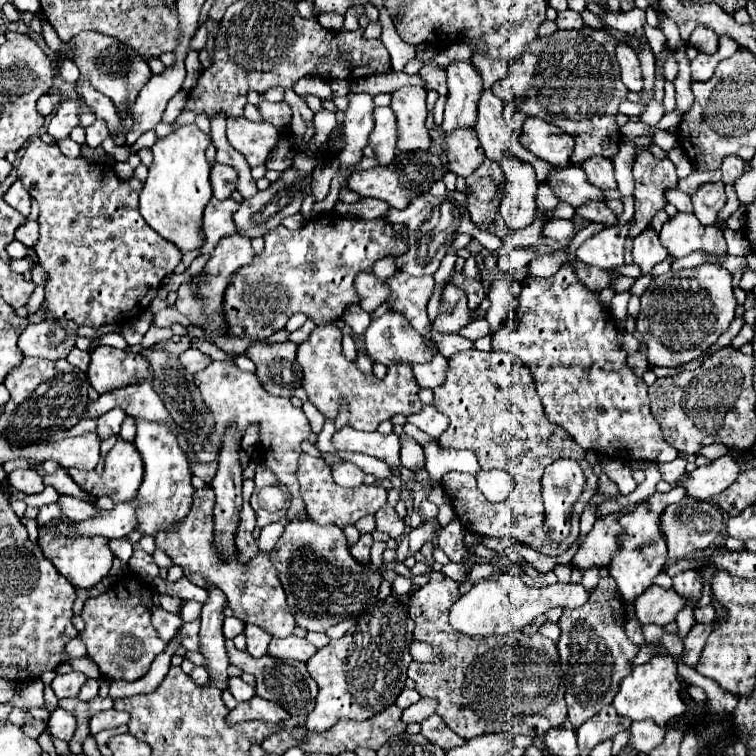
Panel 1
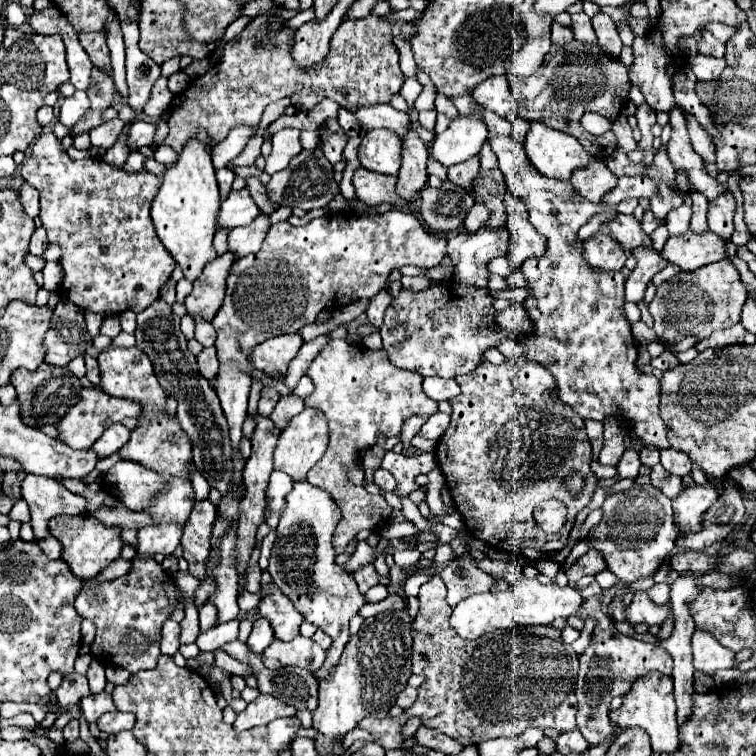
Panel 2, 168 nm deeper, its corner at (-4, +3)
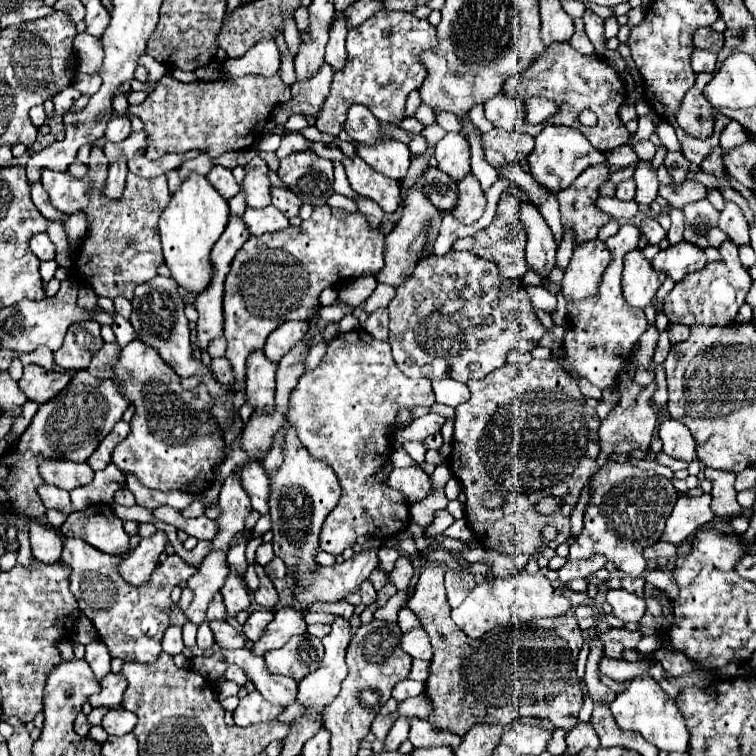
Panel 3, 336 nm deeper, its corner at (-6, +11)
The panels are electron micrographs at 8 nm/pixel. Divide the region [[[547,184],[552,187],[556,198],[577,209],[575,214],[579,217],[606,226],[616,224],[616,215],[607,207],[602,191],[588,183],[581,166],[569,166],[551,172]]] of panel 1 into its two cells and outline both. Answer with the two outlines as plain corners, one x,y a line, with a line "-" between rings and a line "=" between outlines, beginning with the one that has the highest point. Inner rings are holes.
569,166
551,172
547,184
552,187
556,198
569,203
576,209
586,202
605,201
602,191
588,183
581,166
=
586,202
582,206
578,206
575,214
589,222
603,223
606,226
614,226
616,224
616,215
610,211
606,202

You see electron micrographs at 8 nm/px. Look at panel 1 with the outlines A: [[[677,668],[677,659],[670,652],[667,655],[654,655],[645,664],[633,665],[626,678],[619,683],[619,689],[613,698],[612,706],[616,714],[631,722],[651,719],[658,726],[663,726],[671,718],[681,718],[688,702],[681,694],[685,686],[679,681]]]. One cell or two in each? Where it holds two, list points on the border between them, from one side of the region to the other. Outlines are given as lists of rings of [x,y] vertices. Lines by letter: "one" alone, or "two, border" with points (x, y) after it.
A: one

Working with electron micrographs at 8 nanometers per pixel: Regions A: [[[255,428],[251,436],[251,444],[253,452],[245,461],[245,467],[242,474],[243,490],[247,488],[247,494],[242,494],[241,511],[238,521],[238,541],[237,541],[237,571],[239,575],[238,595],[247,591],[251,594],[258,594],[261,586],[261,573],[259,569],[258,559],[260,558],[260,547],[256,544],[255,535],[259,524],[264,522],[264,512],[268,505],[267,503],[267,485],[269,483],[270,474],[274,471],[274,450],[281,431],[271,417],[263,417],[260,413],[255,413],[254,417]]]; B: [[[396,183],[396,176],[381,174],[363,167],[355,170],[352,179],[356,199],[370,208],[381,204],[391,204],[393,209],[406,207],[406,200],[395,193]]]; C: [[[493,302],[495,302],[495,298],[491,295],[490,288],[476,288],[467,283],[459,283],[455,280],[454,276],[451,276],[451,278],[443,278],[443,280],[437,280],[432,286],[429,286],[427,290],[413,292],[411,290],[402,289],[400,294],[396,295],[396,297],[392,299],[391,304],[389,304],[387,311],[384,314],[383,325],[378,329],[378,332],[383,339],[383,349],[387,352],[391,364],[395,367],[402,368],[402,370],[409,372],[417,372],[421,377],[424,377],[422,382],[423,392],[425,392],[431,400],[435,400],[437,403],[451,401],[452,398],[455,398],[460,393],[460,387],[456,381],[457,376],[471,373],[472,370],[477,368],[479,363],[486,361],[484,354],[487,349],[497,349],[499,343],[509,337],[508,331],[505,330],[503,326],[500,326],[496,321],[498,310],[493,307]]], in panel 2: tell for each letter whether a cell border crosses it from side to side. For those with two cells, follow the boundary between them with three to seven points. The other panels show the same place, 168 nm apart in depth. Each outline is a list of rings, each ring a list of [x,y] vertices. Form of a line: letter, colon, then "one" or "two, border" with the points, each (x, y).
A: two, border (258, 545), (252, 550), (247, 561), (243, 583), (245, 590)
B: one
C: two, border (424, 377), (436, 375), (455, 379)

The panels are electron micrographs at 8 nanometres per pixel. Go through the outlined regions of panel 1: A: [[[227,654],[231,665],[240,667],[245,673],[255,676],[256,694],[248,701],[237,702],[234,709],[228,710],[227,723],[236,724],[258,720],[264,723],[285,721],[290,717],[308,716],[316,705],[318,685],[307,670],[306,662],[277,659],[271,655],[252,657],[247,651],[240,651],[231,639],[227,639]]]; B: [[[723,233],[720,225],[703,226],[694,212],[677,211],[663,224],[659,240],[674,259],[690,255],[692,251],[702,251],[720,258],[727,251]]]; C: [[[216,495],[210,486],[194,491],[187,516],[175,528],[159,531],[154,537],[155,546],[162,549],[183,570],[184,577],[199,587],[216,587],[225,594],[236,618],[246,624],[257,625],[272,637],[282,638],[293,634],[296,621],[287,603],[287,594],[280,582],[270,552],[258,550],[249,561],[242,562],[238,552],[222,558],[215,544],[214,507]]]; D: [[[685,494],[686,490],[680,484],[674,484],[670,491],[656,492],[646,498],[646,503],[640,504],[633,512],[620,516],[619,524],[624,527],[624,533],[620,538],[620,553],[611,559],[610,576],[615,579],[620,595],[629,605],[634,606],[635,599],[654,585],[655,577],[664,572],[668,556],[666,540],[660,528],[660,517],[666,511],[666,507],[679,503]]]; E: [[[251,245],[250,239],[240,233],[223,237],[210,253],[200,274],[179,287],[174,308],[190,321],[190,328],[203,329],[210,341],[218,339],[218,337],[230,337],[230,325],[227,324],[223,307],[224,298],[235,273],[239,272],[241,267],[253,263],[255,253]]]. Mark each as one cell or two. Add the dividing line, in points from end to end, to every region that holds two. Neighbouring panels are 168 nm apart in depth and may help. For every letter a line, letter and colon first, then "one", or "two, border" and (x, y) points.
A: two, border (256, 694), (276, 702), (290, 716)
B: one
C: one
D: one
E: one

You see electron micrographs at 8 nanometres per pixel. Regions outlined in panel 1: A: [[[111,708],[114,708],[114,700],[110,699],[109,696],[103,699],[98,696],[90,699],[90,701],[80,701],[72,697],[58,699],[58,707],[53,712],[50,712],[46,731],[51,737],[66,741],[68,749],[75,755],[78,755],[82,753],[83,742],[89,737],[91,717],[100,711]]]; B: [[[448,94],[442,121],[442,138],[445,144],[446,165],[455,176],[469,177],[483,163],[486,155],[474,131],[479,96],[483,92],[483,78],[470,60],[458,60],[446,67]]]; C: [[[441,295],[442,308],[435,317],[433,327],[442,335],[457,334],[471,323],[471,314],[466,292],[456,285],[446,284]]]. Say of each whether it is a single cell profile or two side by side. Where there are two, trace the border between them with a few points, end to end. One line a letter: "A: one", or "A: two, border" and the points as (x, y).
A: two, border (58, 706), (68, 710), (75, 720), (75, 729), (68, 744)
B: two, border (473, 127), (458, 126), (443, 132)
C: one

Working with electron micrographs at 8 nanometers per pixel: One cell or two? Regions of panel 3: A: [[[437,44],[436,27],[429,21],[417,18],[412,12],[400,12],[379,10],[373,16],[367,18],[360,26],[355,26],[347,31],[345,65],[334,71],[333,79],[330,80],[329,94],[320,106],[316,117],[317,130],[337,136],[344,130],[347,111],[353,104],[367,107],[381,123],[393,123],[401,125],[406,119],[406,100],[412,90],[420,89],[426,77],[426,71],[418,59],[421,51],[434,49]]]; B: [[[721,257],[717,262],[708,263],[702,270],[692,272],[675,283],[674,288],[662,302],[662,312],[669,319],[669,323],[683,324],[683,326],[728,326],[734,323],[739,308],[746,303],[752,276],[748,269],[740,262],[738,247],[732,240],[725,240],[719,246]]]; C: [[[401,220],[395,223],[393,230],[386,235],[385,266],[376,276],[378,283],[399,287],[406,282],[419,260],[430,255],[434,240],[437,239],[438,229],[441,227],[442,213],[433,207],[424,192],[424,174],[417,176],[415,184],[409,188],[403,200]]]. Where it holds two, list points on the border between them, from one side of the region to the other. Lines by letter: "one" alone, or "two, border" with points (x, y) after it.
A: one
B: one
C: one

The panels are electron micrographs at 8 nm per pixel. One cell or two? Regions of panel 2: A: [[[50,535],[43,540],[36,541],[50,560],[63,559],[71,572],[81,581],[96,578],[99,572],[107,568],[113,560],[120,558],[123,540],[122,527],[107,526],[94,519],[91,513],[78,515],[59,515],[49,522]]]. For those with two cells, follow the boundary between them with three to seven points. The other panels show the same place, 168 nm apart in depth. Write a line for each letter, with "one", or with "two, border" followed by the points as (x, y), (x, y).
A: two, border (50, 535), (59, 542), (62, 548), (62, 558)

